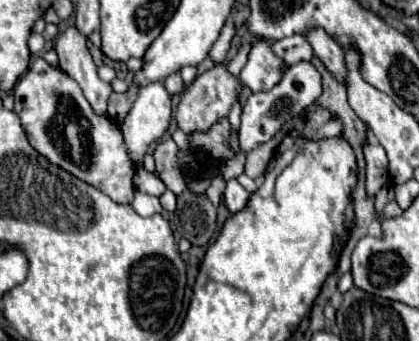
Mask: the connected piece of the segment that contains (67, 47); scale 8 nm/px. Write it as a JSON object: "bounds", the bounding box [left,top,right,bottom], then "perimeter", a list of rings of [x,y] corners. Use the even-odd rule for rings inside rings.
{"bounds":[55,27,113,117],"perimeter":[[[67,27],[55,41],[55,51],[59,55],[59,69],[63,69],[71,79],[75,79],[91,103],[93,111],[107,117],[107,99],[113,93],[109,83],[103,83],[97,75],[97,67],[87,49],[87,39],[77,31],[77,27]]]}

